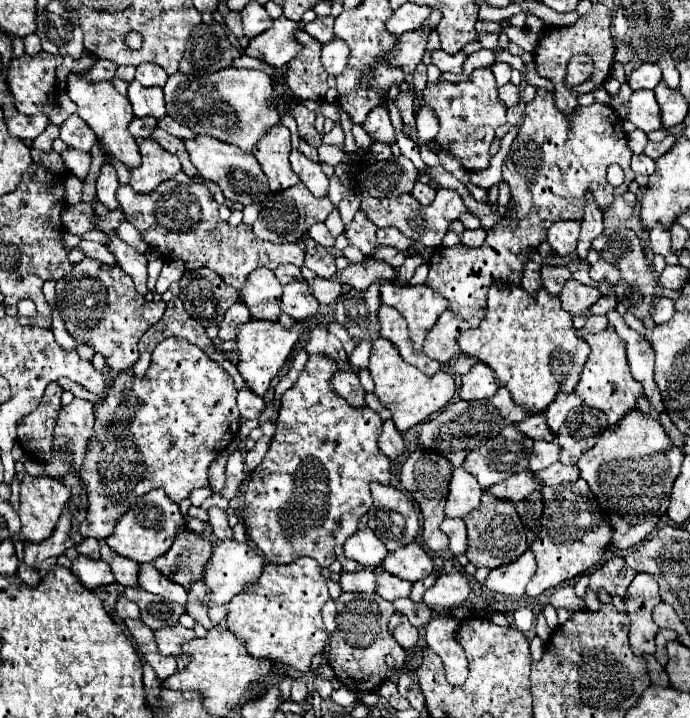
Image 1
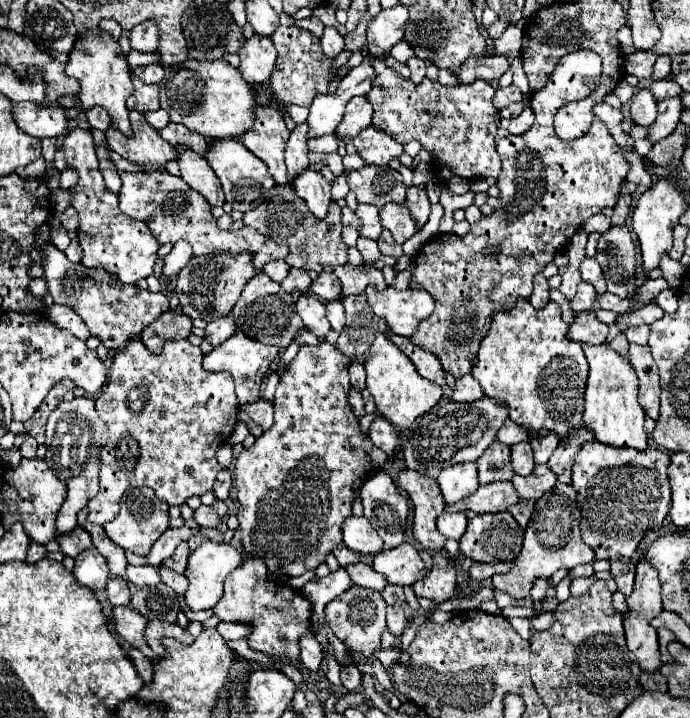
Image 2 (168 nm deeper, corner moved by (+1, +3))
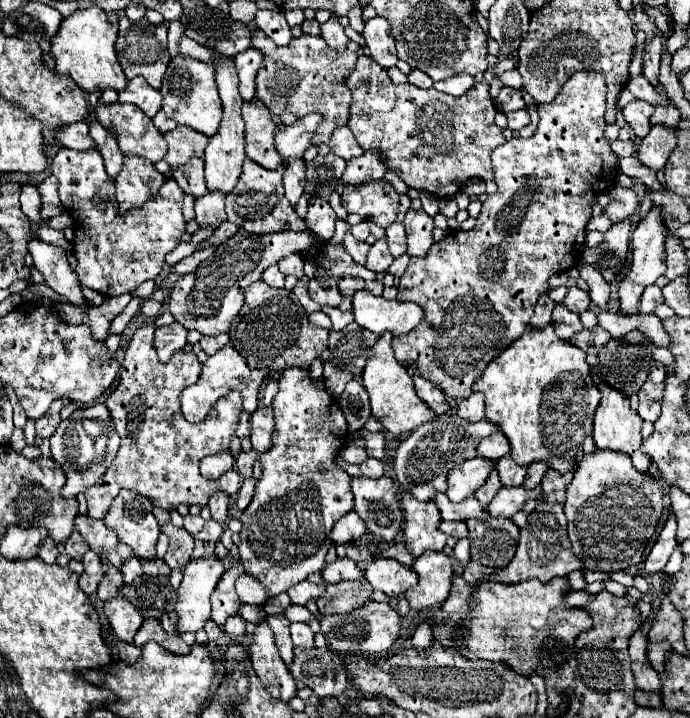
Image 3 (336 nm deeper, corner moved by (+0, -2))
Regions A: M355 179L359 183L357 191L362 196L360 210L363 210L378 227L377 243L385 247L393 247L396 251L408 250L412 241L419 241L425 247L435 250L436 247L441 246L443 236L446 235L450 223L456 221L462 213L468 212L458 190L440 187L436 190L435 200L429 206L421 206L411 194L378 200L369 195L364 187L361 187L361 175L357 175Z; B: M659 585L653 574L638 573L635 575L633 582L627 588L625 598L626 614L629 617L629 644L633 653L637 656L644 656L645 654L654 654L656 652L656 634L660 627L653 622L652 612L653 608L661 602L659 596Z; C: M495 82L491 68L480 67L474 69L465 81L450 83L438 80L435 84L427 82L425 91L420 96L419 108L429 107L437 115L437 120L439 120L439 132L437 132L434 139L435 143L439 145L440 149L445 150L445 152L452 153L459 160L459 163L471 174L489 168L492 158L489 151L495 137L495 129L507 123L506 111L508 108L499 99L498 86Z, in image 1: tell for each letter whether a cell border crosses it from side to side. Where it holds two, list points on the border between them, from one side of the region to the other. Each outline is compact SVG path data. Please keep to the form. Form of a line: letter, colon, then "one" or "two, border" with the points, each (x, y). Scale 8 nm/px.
A: two, border (378, 228), (394, 226), (412, 240)
B: one
C: one

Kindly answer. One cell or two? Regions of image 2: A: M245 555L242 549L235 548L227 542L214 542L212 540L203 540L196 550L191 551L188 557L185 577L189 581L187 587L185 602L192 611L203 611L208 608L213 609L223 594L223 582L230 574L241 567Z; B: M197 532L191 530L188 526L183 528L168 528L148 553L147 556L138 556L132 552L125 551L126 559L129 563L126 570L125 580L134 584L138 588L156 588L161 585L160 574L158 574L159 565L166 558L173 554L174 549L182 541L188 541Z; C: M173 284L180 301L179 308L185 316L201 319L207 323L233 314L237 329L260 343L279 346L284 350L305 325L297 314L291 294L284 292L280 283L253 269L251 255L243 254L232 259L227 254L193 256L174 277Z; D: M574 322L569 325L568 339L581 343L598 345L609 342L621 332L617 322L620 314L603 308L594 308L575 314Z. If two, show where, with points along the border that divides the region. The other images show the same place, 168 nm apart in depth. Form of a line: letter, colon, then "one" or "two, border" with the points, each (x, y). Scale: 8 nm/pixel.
A: one
B: two, border (129, 565), (150, 563), (158, 566)
C: two, border (257, 273), (243, 286), (238, 299), (230, 310), (231, 312)
D: two, border (594, 310), (593, 313), (608, 327), (605, 337), (606, 341)

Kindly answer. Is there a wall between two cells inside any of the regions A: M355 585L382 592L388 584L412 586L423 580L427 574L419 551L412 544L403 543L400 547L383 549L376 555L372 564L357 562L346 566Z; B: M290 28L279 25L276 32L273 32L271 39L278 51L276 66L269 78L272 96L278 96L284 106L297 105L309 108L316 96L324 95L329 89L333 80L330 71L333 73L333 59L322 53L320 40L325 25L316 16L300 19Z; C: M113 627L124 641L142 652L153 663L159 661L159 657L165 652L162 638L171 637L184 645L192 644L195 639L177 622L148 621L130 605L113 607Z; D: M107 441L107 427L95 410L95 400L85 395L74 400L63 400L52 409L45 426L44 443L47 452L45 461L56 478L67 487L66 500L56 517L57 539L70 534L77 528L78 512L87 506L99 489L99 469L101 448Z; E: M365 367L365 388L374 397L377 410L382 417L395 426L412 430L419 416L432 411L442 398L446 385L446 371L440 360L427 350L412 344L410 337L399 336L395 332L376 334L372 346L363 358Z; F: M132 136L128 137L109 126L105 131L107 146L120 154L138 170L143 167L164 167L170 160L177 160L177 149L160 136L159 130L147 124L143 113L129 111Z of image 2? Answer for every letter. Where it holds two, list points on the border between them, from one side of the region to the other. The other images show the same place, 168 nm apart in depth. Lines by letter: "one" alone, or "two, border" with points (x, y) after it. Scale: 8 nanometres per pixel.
A: two, border (370, 565), (380, 573), (389, 583)
B: two, border (295, 25), (311, 31), (318, 39)
C: two, border (148, 621), (144, 630), (145, 639), (152, 650), (159, 656)
D: one
E: two, border (387, 333), (387, 337), (412, 362), (421, 375), (441, 386)
F: one

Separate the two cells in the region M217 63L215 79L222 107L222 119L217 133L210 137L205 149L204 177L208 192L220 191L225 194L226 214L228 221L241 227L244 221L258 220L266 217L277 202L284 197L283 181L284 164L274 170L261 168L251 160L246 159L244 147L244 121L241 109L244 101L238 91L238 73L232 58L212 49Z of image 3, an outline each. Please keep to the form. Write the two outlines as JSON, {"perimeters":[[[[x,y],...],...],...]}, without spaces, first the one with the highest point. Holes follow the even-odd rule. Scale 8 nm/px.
{"perimeters":[[[[212,49],[217,63],[215,67],[215,79],[222,107],[222,119],[217,133],[210,137],[210,142],[205,149],[204,177],[208,192],[220,191],[228,196],[236,188],[242,172],[244,159],[246,159],[244,147],[244,121],[242,121],[241,109],[244,101],[238,91],[238,73],[232,58],[218,53]]],[[[244,159],[236,188],[225,198],[228,221],[241,227],[244,221],[266,217],[284,197],[284,164],[274,170]]]]}

